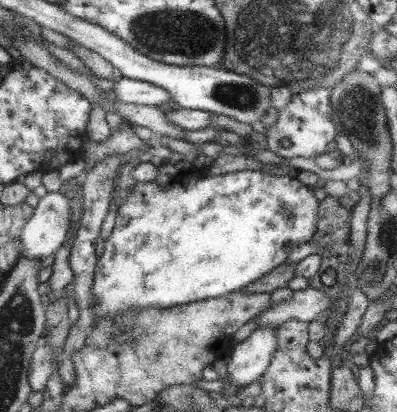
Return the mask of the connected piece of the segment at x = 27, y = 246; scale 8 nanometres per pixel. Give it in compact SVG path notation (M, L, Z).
M46 192L38 198L21 233L19 258L38 260L54 254L69 231L70 205L64 194Z

